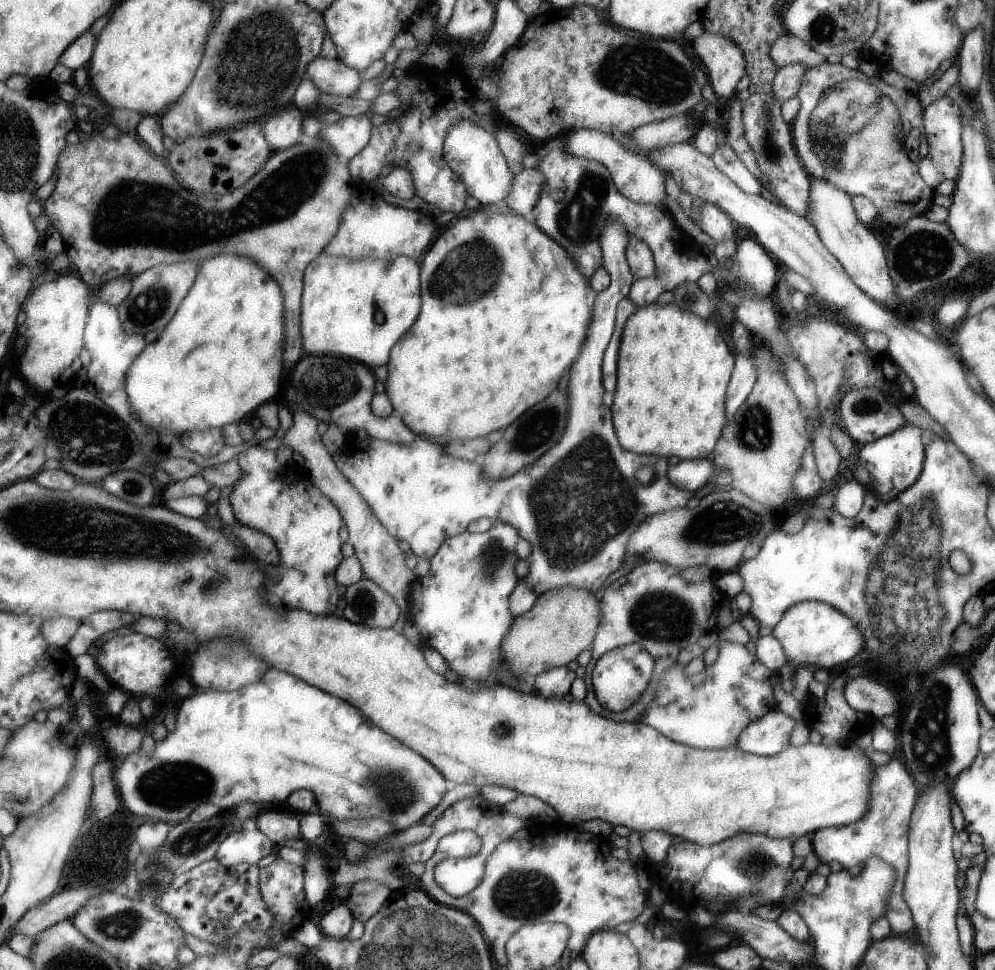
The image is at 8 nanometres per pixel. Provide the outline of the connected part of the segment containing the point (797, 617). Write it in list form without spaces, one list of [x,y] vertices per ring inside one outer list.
[[[818,600],[803,601],[788,609],[779,625],[768,630],[782,644],[788,658],[779,669],[781,682],[794,677],[801,666],[814,664],[828,672],[832,672],[836,666],[845,666],[860,650],[864,650],[864,640],[860,636],[862,632],[858,632],[854,624],[856,622],[848,614]]]

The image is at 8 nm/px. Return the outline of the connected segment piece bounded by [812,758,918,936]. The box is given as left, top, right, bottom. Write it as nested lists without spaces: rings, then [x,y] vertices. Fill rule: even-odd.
[[[892,758],[884,766],[874,766],[872,770],[872,794],[870,794],[870,810],[864,818],[854,824],[846,826],[832,826],[818,830],[814,834],[812,846],[814,853],[818,856],[821,864],[829,865],[830,862],[838,862],[852,876],[860,874],[864,868],[864,862],[868,858],[880,858],[886,864],[890,864],[896,872],[896,881],[890,894],[888,894],[888,904],[886,904],[886,914],[890,932],[894,934],[906,934],[914,930],[912,922],[912,912],[904,901],[903,891],[906,885],[908,869],[908,824],[912,818],[912,810],[915,810],[916,796],[918,790],[914,786],[914,780],[906,772],[904,764],[898,758]]]

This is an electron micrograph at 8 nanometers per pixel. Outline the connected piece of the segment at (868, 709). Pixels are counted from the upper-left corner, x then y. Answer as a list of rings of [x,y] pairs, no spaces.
[[[854,678],[844,686],[847,704],[857,712],[872,714],[875,718],[882,718],[898,710],[898,698],[892,688],[874,682],[871,678]]]

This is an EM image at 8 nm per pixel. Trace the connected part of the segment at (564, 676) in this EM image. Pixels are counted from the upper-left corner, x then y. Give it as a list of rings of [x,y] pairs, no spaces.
[[[565,665],[538,675],[532,685],[538,697],[562,700],[568,693],[571,693],[571,685],[576,678],[575,672]]]

